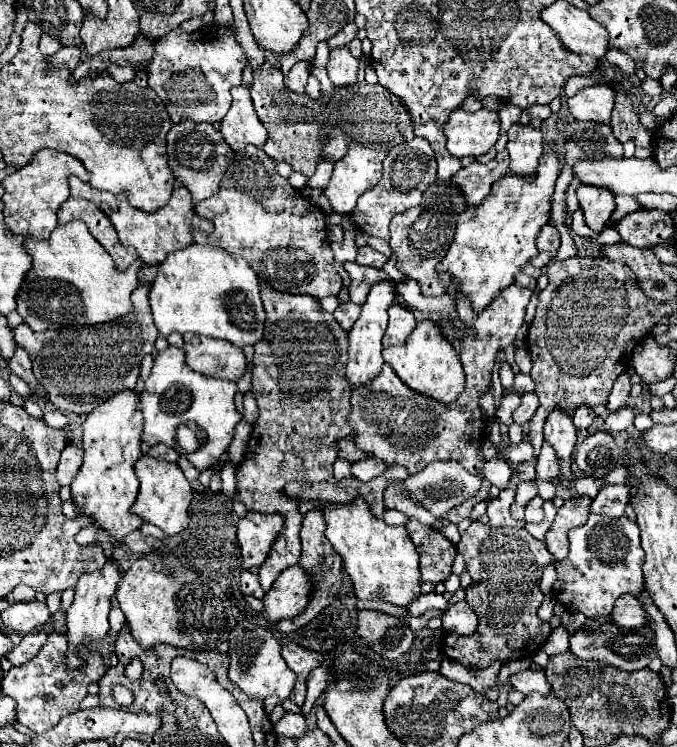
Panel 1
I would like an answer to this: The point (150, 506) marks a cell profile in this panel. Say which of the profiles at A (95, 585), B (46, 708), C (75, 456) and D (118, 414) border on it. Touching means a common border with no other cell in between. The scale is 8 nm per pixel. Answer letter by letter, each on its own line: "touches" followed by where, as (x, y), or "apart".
A: apart
B: apart
C: apart
D: touches (137, 491)

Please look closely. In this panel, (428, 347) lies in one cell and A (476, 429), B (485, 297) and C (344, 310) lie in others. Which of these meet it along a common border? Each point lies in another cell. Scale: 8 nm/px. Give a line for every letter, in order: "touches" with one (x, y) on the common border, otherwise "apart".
A: touches (409, 386)
B: apart
C: apart

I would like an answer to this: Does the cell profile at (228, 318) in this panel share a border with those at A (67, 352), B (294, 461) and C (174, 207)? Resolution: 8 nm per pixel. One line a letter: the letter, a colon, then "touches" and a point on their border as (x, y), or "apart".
A: touches (152, 317)
B: touches (263, 324)
C: touches (174, 250)

